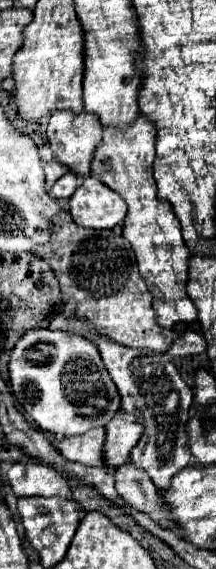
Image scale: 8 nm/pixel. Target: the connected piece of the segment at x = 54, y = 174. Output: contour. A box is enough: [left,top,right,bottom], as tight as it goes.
[44,161,68,191]

